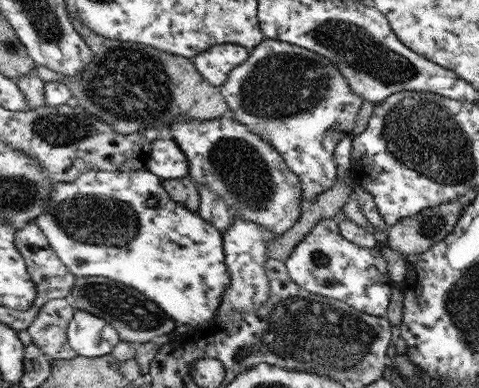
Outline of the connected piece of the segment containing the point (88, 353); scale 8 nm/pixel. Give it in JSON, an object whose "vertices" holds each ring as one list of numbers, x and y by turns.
{"vertices":[[74,310,67,328,69,346,83,357,101,357,111,354,120,343,117,330,107,320,86,312]]}

